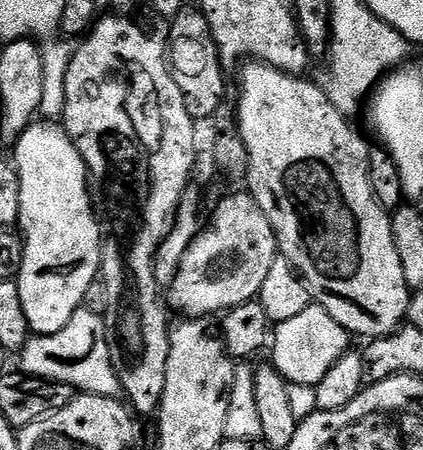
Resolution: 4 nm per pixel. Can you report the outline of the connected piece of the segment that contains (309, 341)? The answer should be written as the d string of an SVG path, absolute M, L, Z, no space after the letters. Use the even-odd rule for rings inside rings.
M310 306L307 310L303 310L299 318L290 318L285 324L276 325L275 344L276 340L277 349L271 357L276 368L294 385L313 386L323 378L327 370L331 370L331 366L341 357L342 351L350 347L351 336L333 323L331 317L326 316L324 308Z

